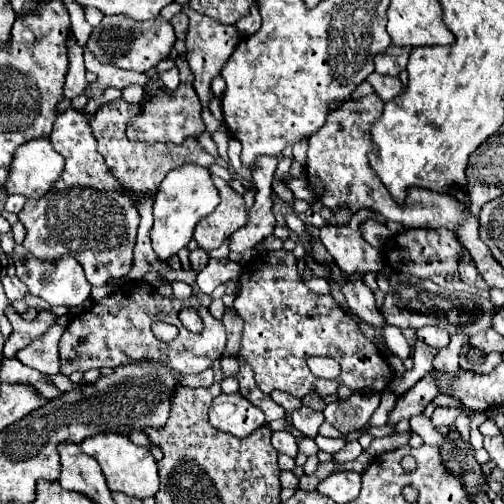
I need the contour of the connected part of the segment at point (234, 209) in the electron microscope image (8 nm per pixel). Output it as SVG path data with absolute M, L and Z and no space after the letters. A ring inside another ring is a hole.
M213 176L215 188L219 190L219 206L213 214L205 216L195 228L195 240L199 248L213 250L219 248L235 230L247 224L247 208L241 198L225 180Z

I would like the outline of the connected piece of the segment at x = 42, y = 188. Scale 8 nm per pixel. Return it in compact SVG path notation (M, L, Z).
M31 140L15 150L5 192L39 200L55 184L61 168L63 160L47 140Z

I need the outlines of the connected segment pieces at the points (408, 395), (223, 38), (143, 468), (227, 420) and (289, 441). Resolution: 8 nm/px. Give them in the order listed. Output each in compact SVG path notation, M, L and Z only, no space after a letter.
M429 374L427 378L419 380L411 390L407 390L403 396L397 398L395 408L389 412L387 424L397 424L401 420L409 420L409 418L421 414L425 410L425 406L429 402L433 402L433 398L437 394L439 394L437 384L435 384L433 376Z
M185 8L183 10L187 16L189 16L189 30L187 30L187 38L185 38L185 44L187 44L187 56L185 60L189 62L189 68L195 76L195 90L199 94L199 100L203 106L209 106L211 98L213 98L213 92L211 92L211 80L221 72L225 60L235 52L241 36L237 36L237 28L229 26L229 24L221 24L209 16L201 16L201 14L193 14L191 8Z
M103 432L103 434L97 434L97 436L85 438L81 442L81 448L83 448L85 454L93 456L99 462L111 492L123 492L127 496L141 498L141 500L147 498L147 496L155 496L155 492L159 488L157 462L147 448L133 444L129 440L129 436L115 434L115 432Z
M235 392L235 394L221 394L213 400L209 408L209 422L217 430L235 436L249 436L249 432L265 424L265 414L261 412L261 408L257 408L239 392Z
M285 430L283 432L273 432L271 442L273 442L273 446L279 454L287 454L291 458L297 456L297 440L291 432L285 432Z

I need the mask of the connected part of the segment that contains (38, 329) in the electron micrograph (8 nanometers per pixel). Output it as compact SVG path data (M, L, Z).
M11 306L7 308L7 318L11 322L13 331L9 340L5 342L5 348L3 348L5 358L15 358L15 354L20 349L29 346L35 338L43 336L57 320L56 316L50 311L41 311L35 320L27 322Z

